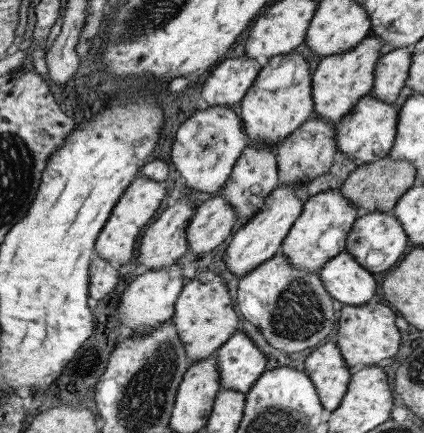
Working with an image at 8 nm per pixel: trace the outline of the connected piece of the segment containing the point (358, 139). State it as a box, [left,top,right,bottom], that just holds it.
[334,92,398,164]

